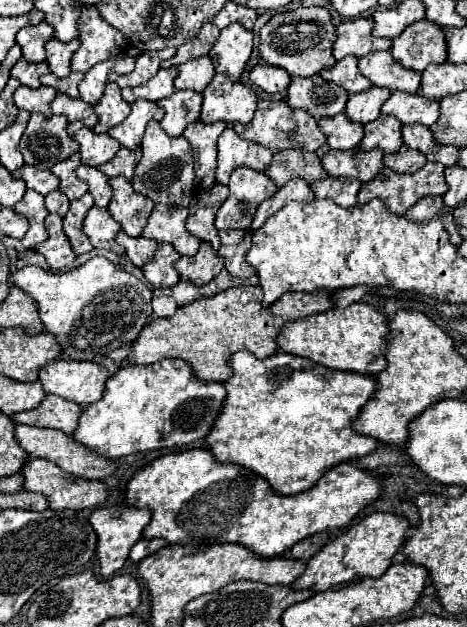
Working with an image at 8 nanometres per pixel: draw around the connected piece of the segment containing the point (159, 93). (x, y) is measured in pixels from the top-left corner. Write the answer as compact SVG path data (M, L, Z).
M169 67L169 69L161 69L155 77L151 77L145 85L139 87L131 87L131 89L123 89L121 95L127 103L133 103L137 99L147 99L147 101L161 101L165 97L169 97L175 87L173 81L177 77L177 67Z

